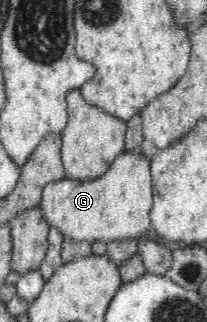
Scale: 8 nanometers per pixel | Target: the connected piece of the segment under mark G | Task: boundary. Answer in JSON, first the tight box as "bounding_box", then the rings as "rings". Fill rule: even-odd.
{"bounding_box":[41,151,153,243],"rings":[[[120,151],[107,170],[98,178],[72,179],[65,177],[48,182],[44,187],[41,208],[48,227],[56,228],[64,238],[76,242],[109,243],[139,239],[150,232],[150,210],[153,206],[151,161],[144,153]]]}

